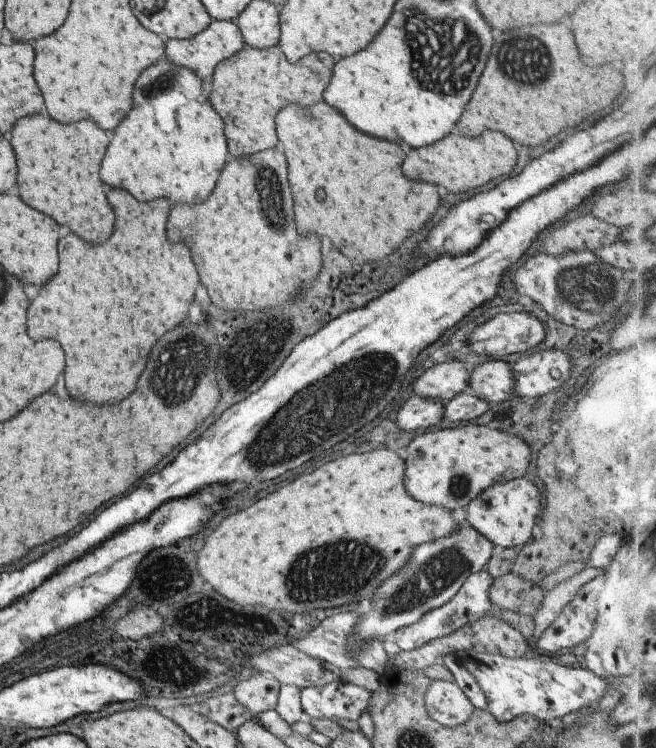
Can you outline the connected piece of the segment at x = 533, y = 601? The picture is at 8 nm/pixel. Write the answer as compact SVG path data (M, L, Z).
M508 573L493 580L489 597L494 607L532 616L541 607L545 592L543 584L532 586L522 578Z

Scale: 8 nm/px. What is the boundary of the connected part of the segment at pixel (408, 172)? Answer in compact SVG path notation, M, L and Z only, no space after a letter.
M484 132L478 138L464 138L460 134L450 134L438 144L412 150L404 160L402 172L410 180L444 186L448 192L456 194L480 188L494 178L510 174L514 166L516 166L516 148L512 140L508 140L500 132Z

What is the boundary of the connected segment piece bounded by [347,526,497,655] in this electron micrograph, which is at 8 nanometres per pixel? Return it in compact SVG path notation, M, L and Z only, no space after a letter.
M472 526L460 528L456 534L440 540L418 545L411 552L410 560L378 586L371 600L372 610L359 616L355 634L347 641L347 651L353 655L362 649L359 646L362 641L383 640L386 634L414 624L429 610L446 604L470 575L484 568L495 551L496 547L477 530L472 530Z

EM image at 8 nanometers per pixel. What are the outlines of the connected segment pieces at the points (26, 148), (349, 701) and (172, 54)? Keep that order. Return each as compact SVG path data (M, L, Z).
M30 116L16 122L10 142L18 160L20 198L30 204L30 208L54 218L62 226L68 226L82 240L92 244L104 244L114 232L114 212L108 206L104 184L100 180L100 162L108 148L106 132L96 128L96 124L88 120L76 122L72 126L62 126L48 116Z
M338 678L321 687L301 689L301 705L310 719L358 720L370 697L366 689Z
M213 21L196 36L189 39L165 40L164 58L173 65L186 67L194 71L202 82L212 80L215 68L224 60L230 58L234 53L240 52L246 46L242 33L235 21Z

